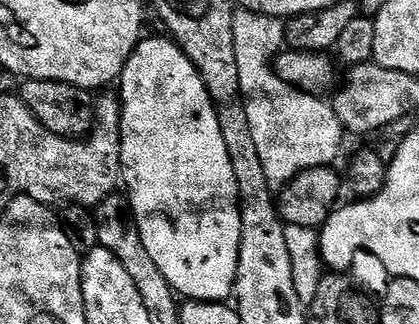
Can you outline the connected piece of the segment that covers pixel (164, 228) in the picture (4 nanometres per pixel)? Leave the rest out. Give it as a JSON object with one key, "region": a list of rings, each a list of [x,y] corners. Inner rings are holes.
{"region":[[[144,37],[137,44],[137,48],[124,64],[123,74],[117,81],[117,97],[123,108],[121,116],[121,182],[125,193],[131,200],[131,211],[135,213],[135,223],[141,232],[141,240],[153,256],[153,264],[161,268],[161,276],[169,280],[171,289],[176,295],[193,302],[221,302],[226,303],[232,297],[239,263],[239,245],[241,244],[241,216],[239,215],[239,194],[235,191],[233,180],[233,164],[229,164],[229,152],[225,152],[225,140],[221,137],[221,124],[217,124],[217,112],[213,108],[213,100],[205,88],[205,80],[193,68],[189,56],[185,56],[183,49],[170,37]]]}

